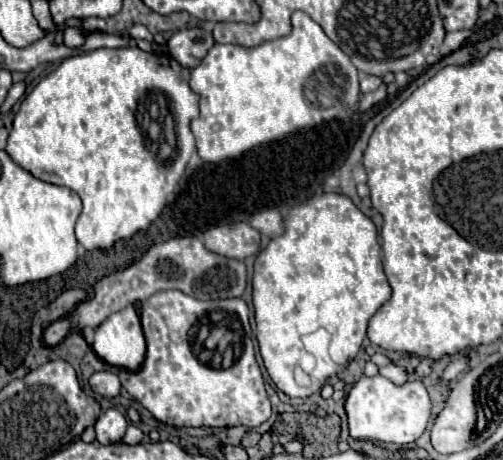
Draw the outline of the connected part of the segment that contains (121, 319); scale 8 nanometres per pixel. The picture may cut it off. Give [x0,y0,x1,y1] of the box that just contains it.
[93,306,145,372]

